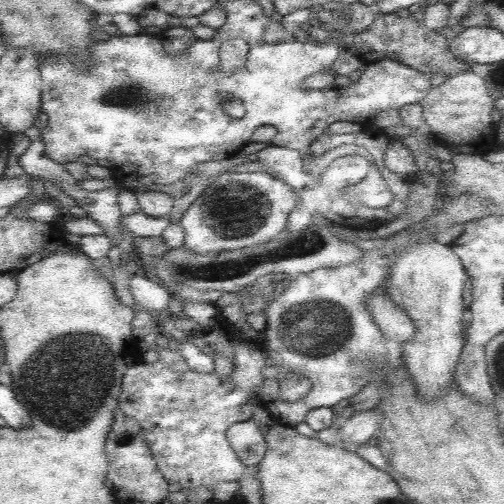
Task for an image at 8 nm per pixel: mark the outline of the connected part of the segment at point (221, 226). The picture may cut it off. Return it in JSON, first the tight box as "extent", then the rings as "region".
{"extent":[178,172,300,254],"region":[[[223,172],[193,200],[178,220],[184,231],[183,246],[196,254],[255,247],[286,230],[290,212],[300,195],[284,179],[263,172]]]}

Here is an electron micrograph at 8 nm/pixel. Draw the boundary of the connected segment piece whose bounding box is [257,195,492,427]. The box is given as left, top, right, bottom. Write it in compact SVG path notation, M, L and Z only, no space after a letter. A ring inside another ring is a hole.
M448 195L439 200L439 205L430 216L397 232L392 238L384 239L380 246L367 249L358 262L302 274L290 282L282 294L272 298L265 311L267 325L264 336L257 346L264 357L270 357L268 365L285 366L296 376L306 377L311 384L304 396L286 401L280 397L278 378L264 378L258 401L270 412L272 420L276 424L295 427L305 420L309 410L330 408L358 392L364 386L364 380L358 376L368 372L368 368L362 366L362 360L376 358L380 362L388 358L386 339L366 308L367 294L382 287L388 272L406 250L435 242L436 234L448 230L450 226L465 225L488 215L492 215L492 203L486 199L476 195Z

